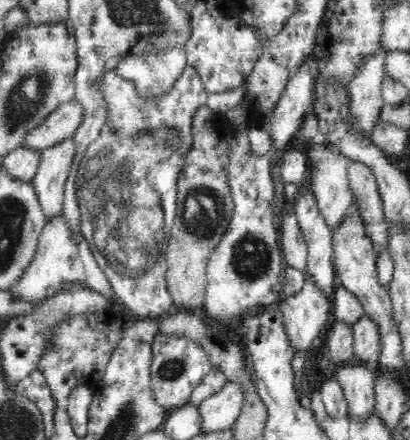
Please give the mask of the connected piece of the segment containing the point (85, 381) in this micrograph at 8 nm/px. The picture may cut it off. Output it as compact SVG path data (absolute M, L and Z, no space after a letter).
M112 303L104 314L69 315L52 330L50 350L42 354L37 369L46 378L53 398L67 408L71 391L79 385L93 388L103 378L107 363L122 337L130 310Z

